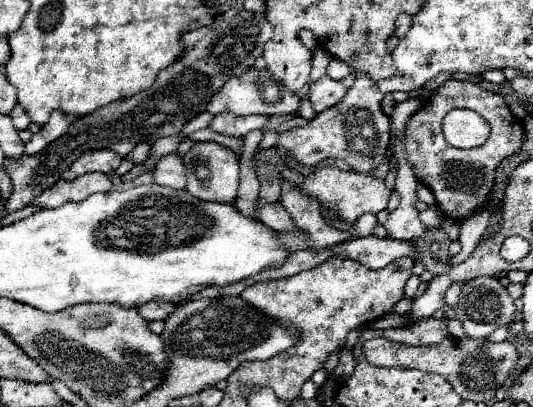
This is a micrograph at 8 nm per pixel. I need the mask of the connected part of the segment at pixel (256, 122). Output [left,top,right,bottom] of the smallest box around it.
[212,113,272,137]

